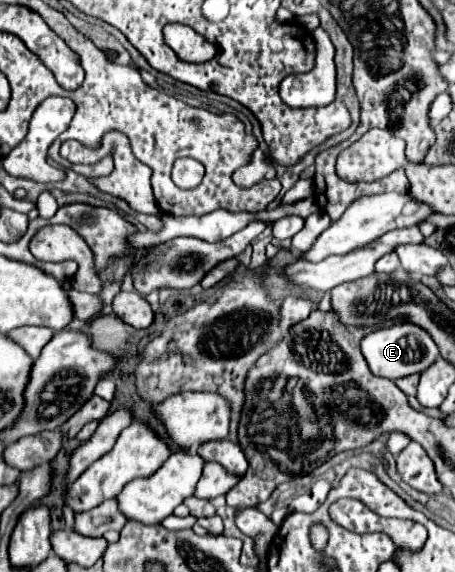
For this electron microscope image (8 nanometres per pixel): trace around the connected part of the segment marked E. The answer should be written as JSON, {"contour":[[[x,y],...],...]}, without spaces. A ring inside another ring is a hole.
{"contour":[[[394,323],[390,327],[372,331],[360,341],[360,347],[370,371],[378,377],[386,377],[392,381],[412,373],[426,371],[438,357],[438,347],[432,341],[432,337],[424,329],[412,323]]]}

